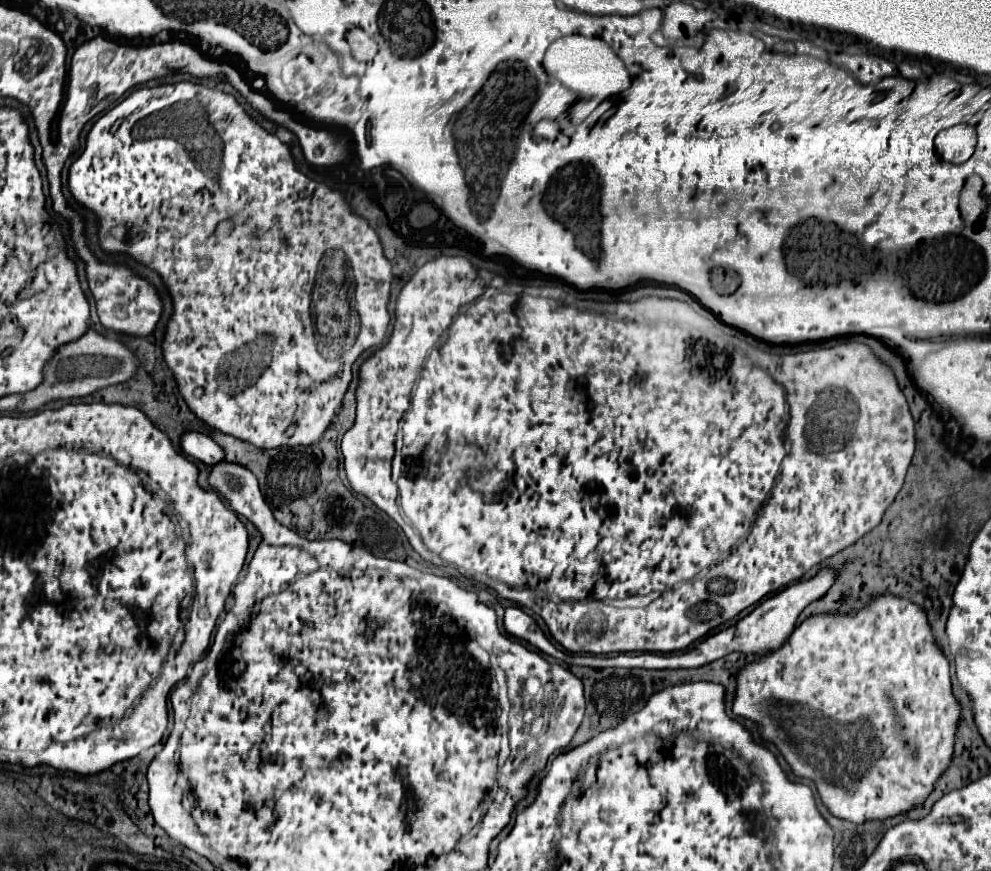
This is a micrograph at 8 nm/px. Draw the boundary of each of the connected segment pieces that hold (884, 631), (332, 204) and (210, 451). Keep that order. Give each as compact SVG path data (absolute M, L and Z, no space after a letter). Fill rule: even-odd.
M885 594L879 596L877 602L873 602L873 606L861 610L855 616L811 616L793 630L789 642L785 642L777 652L757 658L753 664L747 664L737 676L737 698L733 702L733 712L757 722L761 728L761 736L779 748L793 772L815 782L823 804L829 808L833 816L859 824L865 820L883 820L895 814L903 814L927 798L927 794L933 790L935 782L951 762L953 738L961 708L951 692L949 662L943 656L943 652L935 646L935 638L923 610L909 600Z
M177 82L177 84L161 84L161 86L153 86L153 88L137 88L135 92L131 92L125 100L121 100L117 106L113 106L111 110L107 110L105 114L101 114L95 124L91 126L87 140L85 140L85 148L83 152L75 158L75 162L69 166L69 174L67 174L67 184L69 184L69 192L73 194L73 198L85 206L87 210L91 210L95 214L97 220L97 236L99 236L99 248L105 254L127 254L131 256L135 262L151 268L153 272L157 272L163 280L163 284L167 286L171 300L173 300L173 314L167 320L167 328L163 334L163 342L161 342L161 350L163 350L163 360L167 364L167 368L171 370L179 394L183 396L185 404L189 406L189 410L199 416L199 420L203 420L209 428L219 430L223 434L229 434L233 438L239 438L243 442L249 442L257 448L279 448L279 446L309 446L309 444L317 444L317 440L323 438L325 430L331 426L333 418L339 414L339 410L343 408L343 396L349 388L349 382L353 378L353 364L355 360L369 348L379 348L381 344L385 344L387 340L387 328L391 322L389 316L389 298L391 298L391 282L393 282L393 264L391 260L385 258L383 254L383 246L381 240L377 236L377 232L369 226L369 222L355 214L351 204L345 199L345 196L337 191L327 188L323 183L317 183L315 180L309 180L303 172L299 172L295 168L293 162L293 154L289 150L287 144L283 144L277 136L269 134L263 126L259 126L243 108L241 104L235 100L235 96L225 94L221 90L213 90L207 88L203 84L193 84L193 82ZM225 218L235 218L235 228L227 238L217 238L215 236L215 226L225 220ZM327 248L339 248L347 254L347 260L353 268L353 278L355 278L355 300L357 300L357 312L359 312L359 320L361 320L361 334L357 336L357 342L353 344L353 348L349 352L345 352L341 358L337 360L327 360L319 354L317 344L315 344L315 328L313 328L313 320L311 320L311 292L313 292L313 284L315 284L315 272L317 272L317 264L321 260L321 256L325 254ZM305 370L311 378L315 378L319 382L317 388L311 388L309 392L301 392L297 388L297 378L299 372ZM299 418L299 426L297 432L291 436L283 436L285 430L291 426L293 420Z
M183 432L179 438L179 446L185 454L193 456L195 460L201 460L207 466L213 466L225 458L225 452L219 444L213 442L211 436L205 432Z

